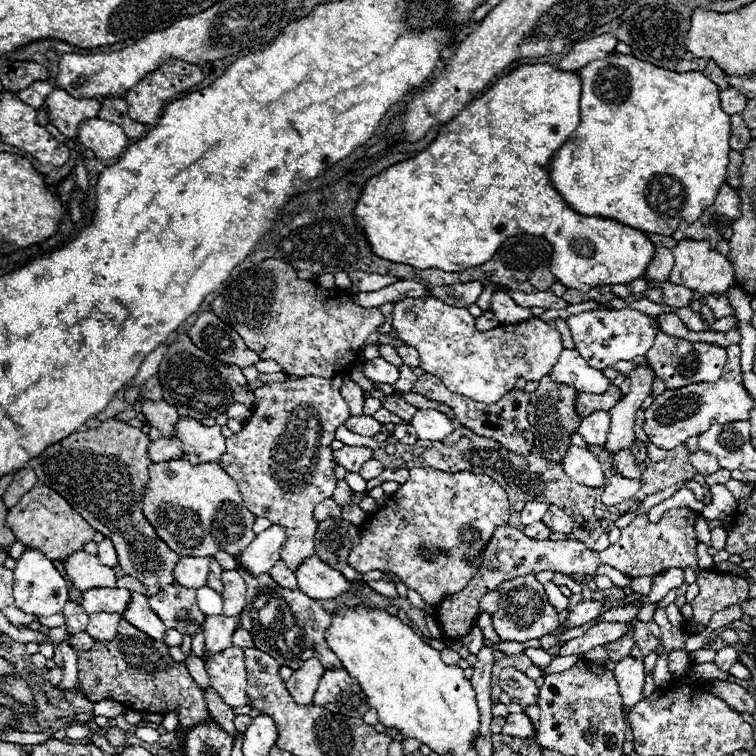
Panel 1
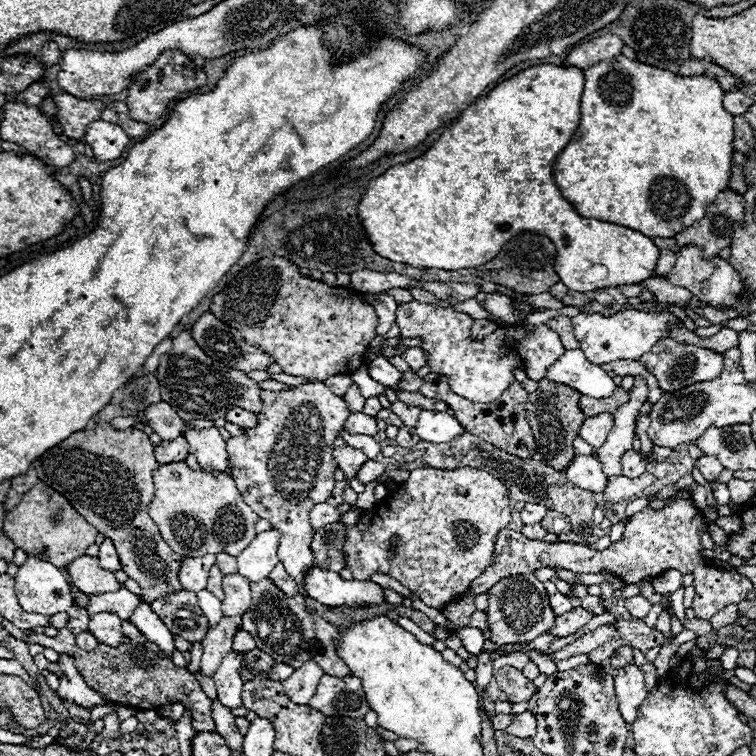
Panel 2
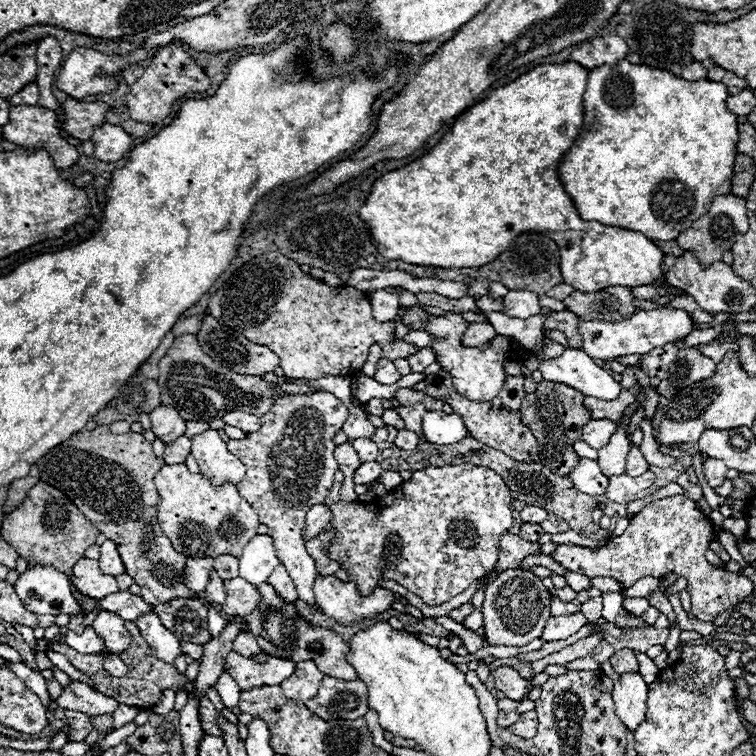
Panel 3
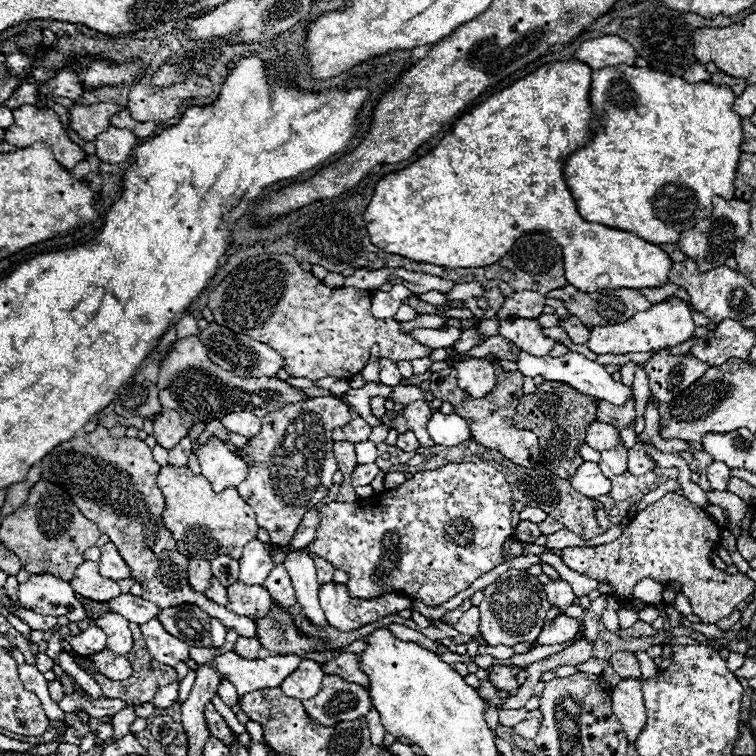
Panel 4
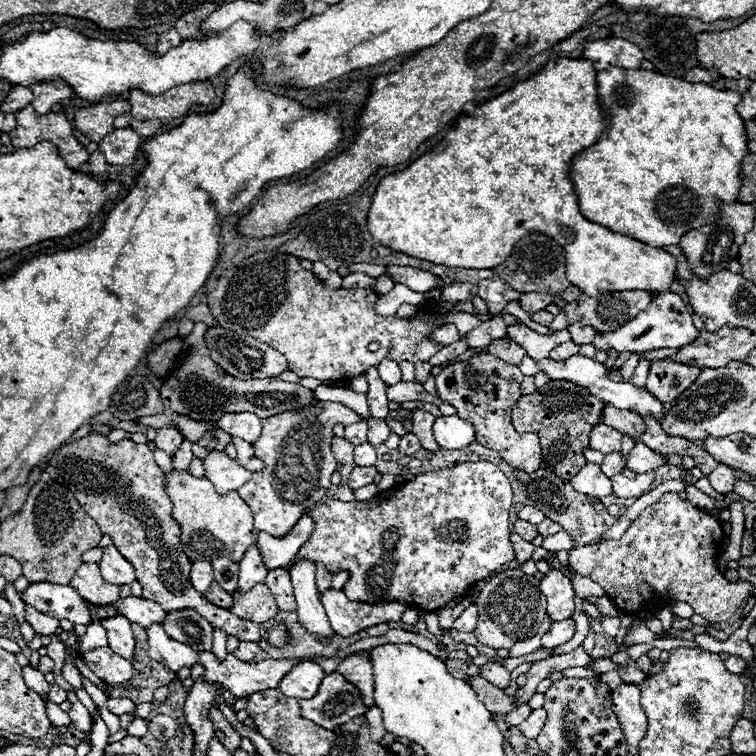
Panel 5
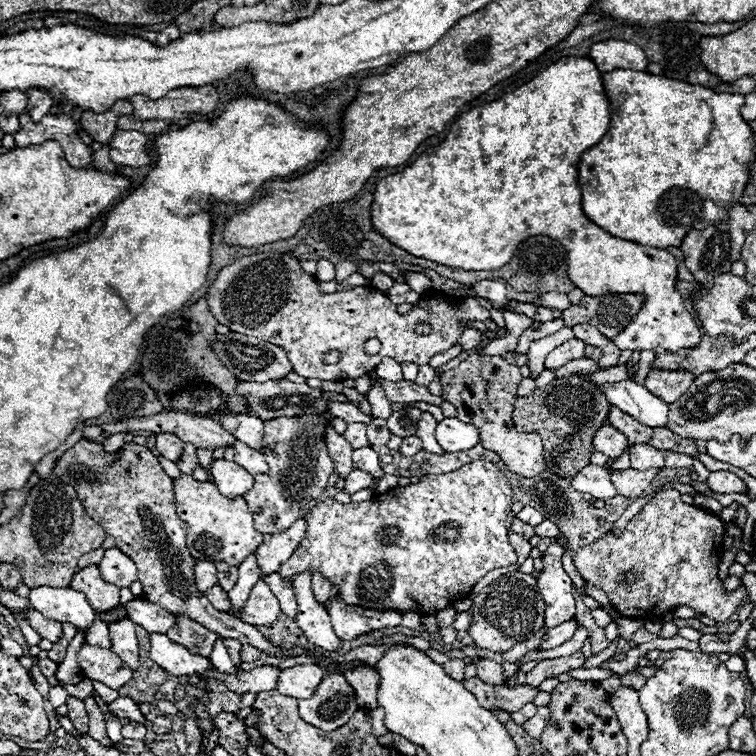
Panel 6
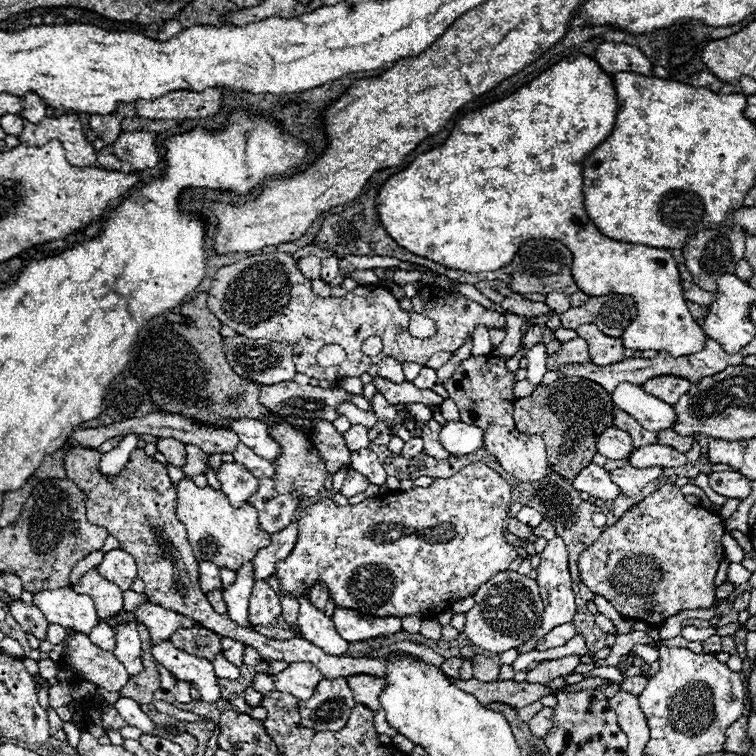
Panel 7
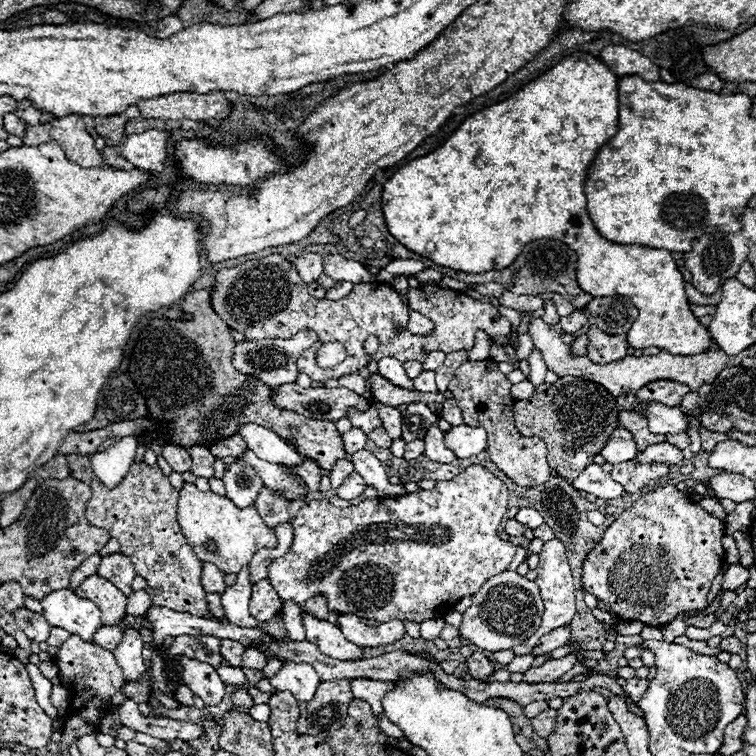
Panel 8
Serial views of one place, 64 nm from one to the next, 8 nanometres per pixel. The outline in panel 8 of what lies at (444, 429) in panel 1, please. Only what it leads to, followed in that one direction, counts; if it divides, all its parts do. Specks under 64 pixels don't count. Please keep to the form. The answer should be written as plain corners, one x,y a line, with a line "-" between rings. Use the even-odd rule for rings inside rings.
454,426
450,432
444,432
448,446
454,448
458,458
470,458
478,456
482,450
488,448
488,434
482,426

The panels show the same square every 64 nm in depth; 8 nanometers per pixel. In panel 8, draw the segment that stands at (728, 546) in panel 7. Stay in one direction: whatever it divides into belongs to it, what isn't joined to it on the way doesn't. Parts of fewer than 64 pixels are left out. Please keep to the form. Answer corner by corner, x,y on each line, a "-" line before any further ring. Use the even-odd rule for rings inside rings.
724,536
722,544
724,544
724,550
726,550
726,562
728,562
728,564
738,562
738,548
736,548
734,538
732,538
732,536

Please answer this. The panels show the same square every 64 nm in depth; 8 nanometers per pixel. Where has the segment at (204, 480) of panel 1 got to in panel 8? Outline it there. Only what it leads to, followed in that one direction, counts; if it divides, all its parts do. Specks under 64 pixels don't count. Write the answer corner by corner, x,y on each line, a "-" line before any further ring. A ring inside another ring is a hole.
184,484
178,498
178,524
194,554
202,562
212,562
224,574
238,574
260,548
276,546
274,532
262,522
256,508
238,508
232,500
214,492
200,492
194,484

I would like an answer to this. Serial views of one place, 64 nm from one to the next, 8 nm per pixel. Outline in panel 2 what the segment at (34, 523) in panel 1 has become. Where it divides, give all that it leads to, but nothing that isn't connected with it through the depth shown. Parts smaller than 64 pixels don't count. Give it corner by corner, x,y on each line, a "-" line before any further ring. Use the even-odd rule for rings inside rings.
38,482
14,510
6,512
2,530
8,534
16,548
22,548
28,556
46,560
56,568
68,568
72,560
82,556
86,548
94,544
98,534
98,530
88,524
60,492
42,482

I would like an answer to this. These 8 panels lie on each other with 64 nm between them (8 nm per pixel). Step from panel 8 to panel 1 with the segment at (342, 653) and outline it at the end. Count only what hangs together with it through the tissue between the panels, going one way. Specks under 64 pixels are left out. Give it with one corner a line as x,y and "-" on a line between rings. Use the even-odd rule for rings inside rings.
316,376
292,378
288,382
268,382
262,388
256,388
254,396
258,406
252,410
252,420
250,424
244,424
238,434
226,438
226,452
220,460
220,466
236,480
246,508
254,512
254,516
268,518
272,524
278,524
286,530
286,542
280,548
280,560
292,572
296,572
298,566
314,554
314,506
320,504
320,500
330,498
336,488
336,460
330,444
336,438
336,428
350,418
350,412
342,394
332,390
330,380

